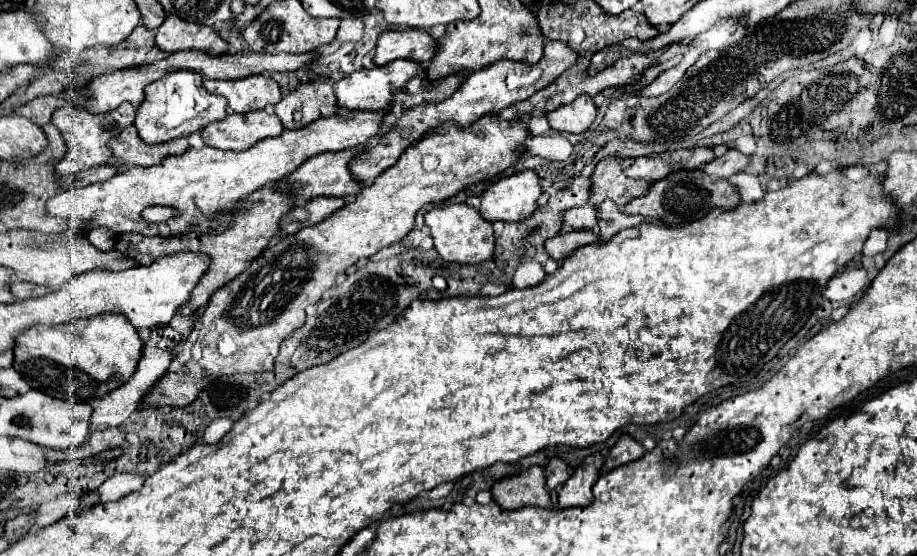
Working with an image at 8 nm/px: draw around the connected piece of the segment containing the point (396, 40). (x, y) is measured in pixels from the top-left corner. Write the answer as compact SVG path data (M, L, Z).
M424 29L386 31L378 37L374 63L386 65L394 59L414 59L418 63L430 63L436 55L438 41Z

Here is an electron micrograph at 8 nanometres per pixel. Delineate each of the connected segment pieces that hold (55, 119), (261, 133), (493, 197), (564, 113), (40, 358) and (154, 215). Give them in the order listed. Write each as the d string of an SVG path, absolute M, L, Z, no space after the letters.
M122 103L118 109L110 111L108 115L96 115L96 113L90 113L90 111L82 109L82 107L76 107L76 105L60 107L52 115L52 123L62 131L68 151L66 151L64 159L56 165L56 175L66 177L66 175L74 175L74 173L86 171L86 169L96 167L96 165L110 163L112 161L112 151L108 149L106 143L108 143L110 137L118 135L124 127L132 125L134 115L136 115L136 109L132 107L132 103Z
M250 111L250 113L230 113L222 121L206 125L200 135L206 145L216 149L244 151L256 141L266 137L278 137L284 131L284 125L274 113L268 111Z
M534 171L502 177L482 195L480 215L488 221L522 221L538 209L540 193L540 179Z
M580 95L576 101L550 111L548 123L562 133L584 133L596 119L596 105L590 95Z
M96 315L68 325L32 327L16 339L14 369L34 383L30 387L72 403L88 403L124 385L136 371L142 353L138 331L122 315Z
M148 207L142 211L142 217L146 221L154 221L154 223L160 223L160 221L166 221L170 217L174 217L176 211L170 209L170 207Z

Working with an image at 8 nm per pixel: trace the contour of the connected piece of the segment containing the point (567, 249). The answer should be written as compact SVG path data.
M570 231L570 233L560 233L560 235L552 237L552 239L548 239L546 241L546 251L554 259L566 259L578 247L584 247L584 245L590 245L590 243L598 243L598 241L600 241L600 237L596 233Z

